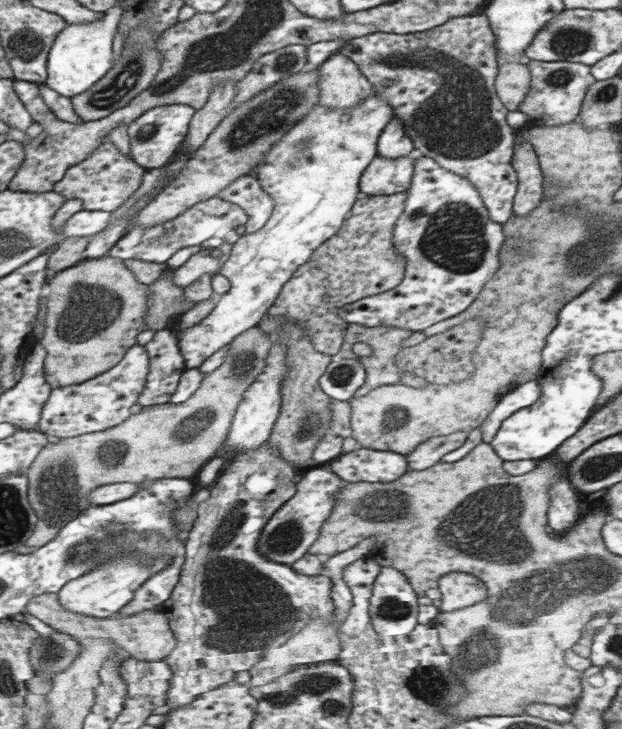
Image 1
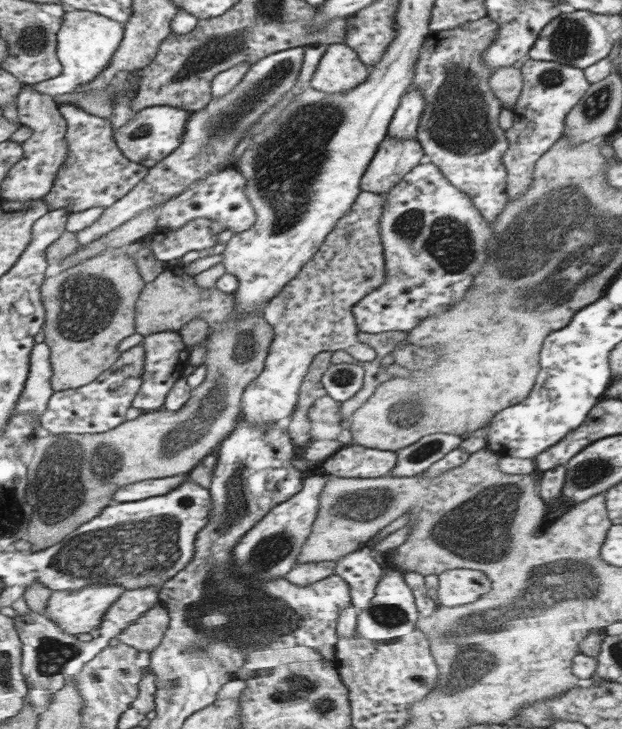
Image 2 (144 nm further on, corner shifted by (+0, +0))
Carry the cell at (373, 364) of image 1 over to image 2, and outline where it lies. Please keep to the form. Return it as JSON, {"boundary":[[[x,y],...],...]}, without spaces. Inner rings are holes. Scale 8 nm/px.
{"boundary":[[[359,332],[357,334],[357,342],[369,344],[377,352],[377,356],[371,362],[359,362],[359,366],[365,370],[363,386],[349,400],[341,402],[341,416],[343,416],[343,420],[349,420],[349,416],[353,412],[357,412],[357,408],[363,406],[369,400],[369,396],[373,394],[373,390],[379,384],[383,384],[383,382],[387,382],[387,380],[393,378],[389,374],[387,366],[381,366],[381,360],[383,360],[383,356],[387,356],[389,352],[393,352],[393,346],[401,344],[403,340],[407,340],[405,332],[381,332],[381,334],[363,334],[363,332]]]}

